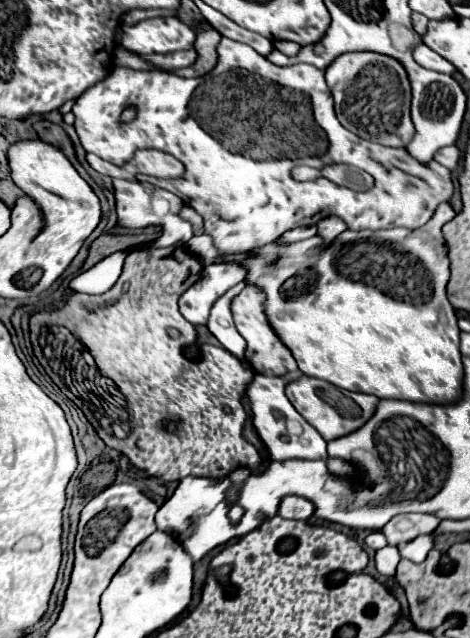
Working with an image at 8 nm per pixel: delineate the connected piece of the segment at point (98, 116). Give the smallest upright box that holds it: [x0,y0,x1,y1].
[72,38,452,254]

